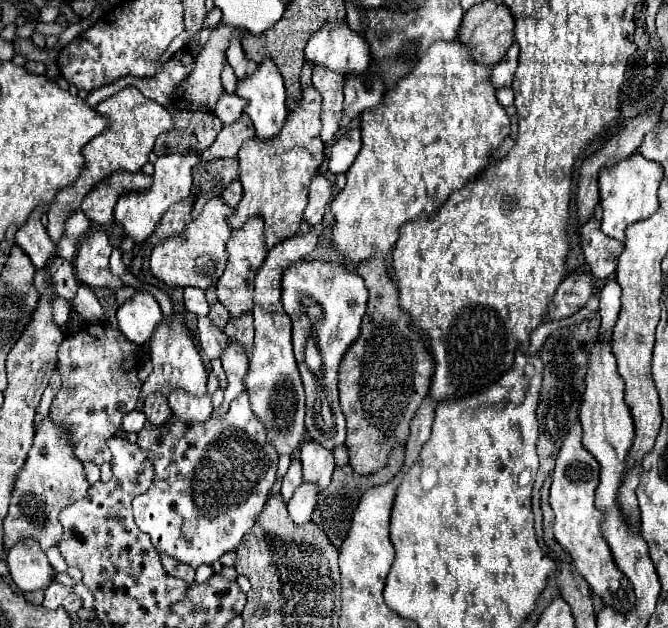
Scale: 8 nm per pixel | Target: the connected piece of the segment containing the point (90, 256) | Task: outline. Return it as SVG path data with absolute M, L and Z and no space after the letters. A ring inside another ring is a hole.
M91 230L89 236L85 236L79 244L79 252L75 256L75 272L77 278L91 286L105 286L117 292L123 282L119 276L113 276L109 270L109 256L111 256L111 244L105 232Z

